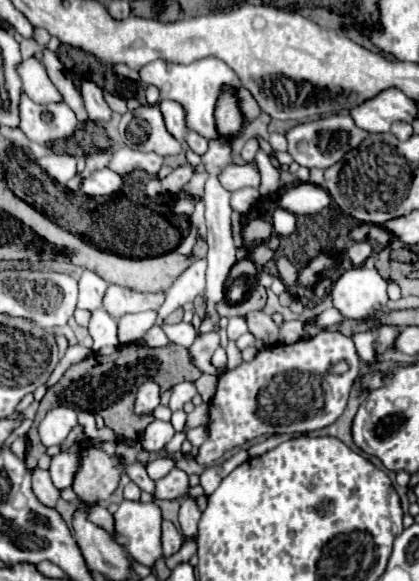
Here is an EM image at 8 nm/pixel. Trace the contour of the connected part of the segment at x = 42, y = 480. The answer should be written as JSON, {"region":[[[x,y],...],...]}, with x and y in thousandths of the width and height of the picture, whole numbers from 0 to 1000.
{"region":[[[81,807],[81,814],[76,814],[76,845],[95,859],[95,866],[105,866],[110,873],[124,873],[124,876],[134,873],[143,845],[124,835],[115,811]]]}

